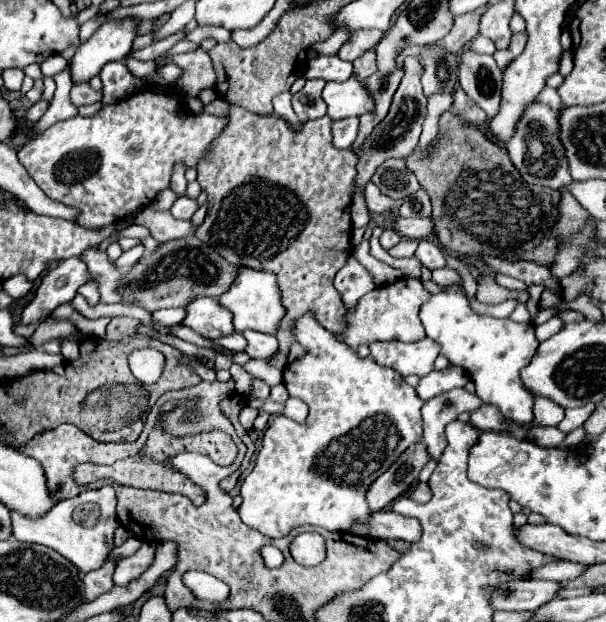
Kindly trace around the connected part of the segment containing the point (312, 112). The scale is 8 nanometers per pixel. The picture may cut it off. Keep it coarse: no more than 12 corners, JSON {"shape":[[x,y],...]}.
{"shape":[[307,80],[293,96],[301,122],[325,116],[325,80]]}

